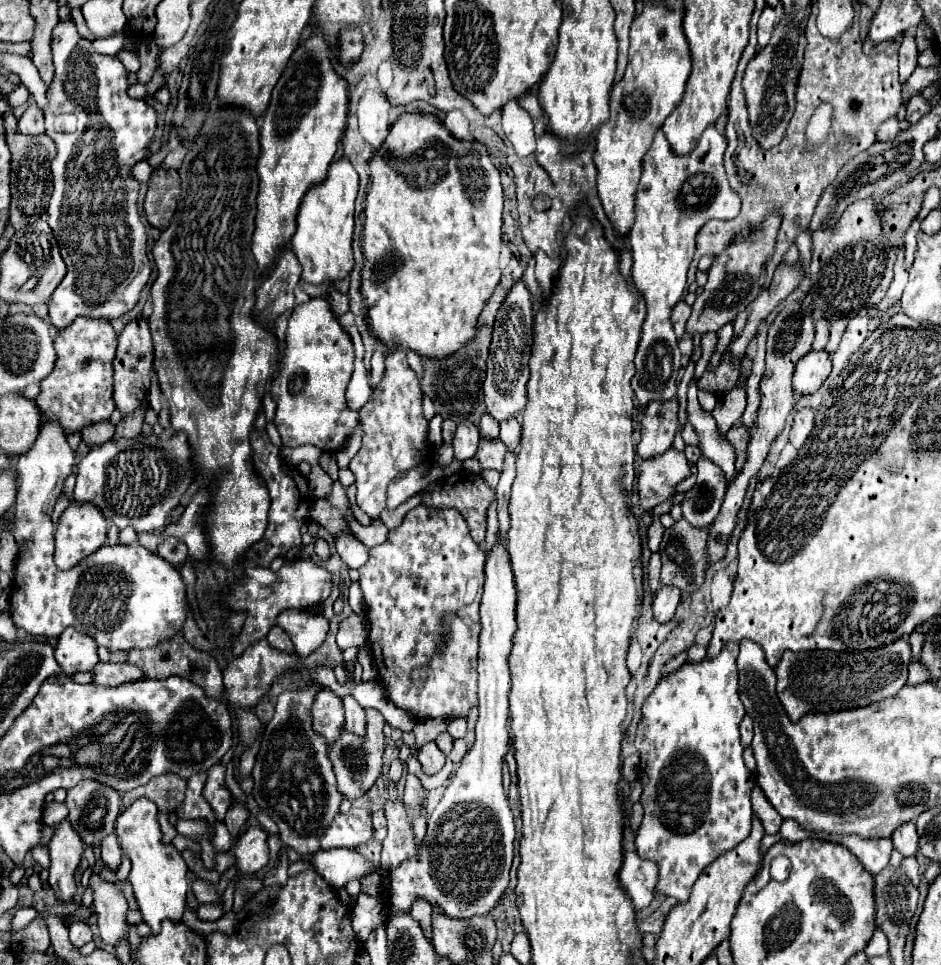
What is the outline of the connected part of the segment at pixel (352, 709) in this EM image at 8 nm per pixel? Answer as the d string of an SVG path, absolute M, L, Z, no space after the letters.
M344 696L344 712L346 712L348 732L356 732L356 734L364 736L364 724L366 724L364 708L352 696Z

